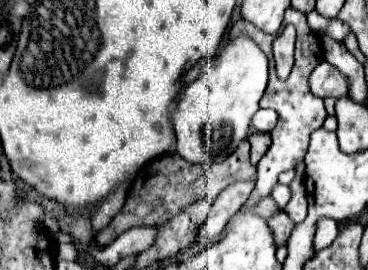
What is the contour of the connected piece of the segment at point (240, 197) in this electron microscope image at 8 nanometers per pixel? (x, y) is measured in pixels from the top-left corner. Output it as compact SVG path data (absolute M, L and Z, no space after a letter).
M236 181L236 183L228 185L228 189L224 189L216 197L210 215L206 217L204 225L200 227L200 233L198 233L200 239L214 241L222 233L228 219L248 201L252 189L254 189L254 181Z

